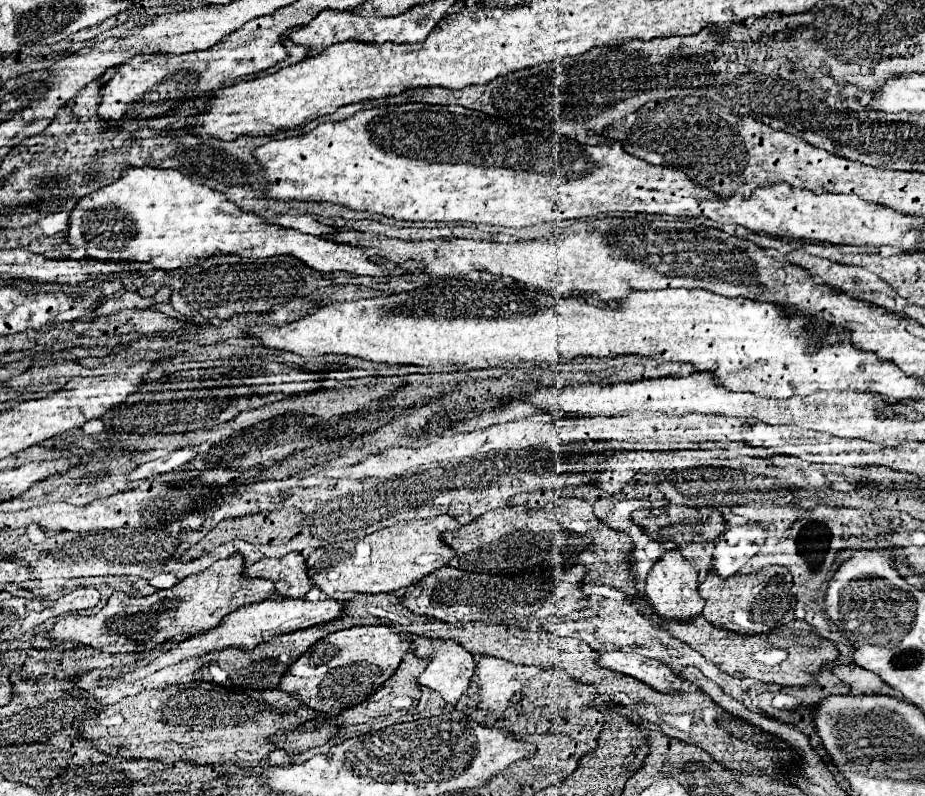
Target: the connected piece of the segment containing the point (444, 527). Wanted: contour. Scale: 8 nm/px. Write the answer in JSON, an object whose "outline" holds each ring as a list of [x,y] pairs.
{"outline":[[[438,515],[420,521],[398,523],[366,537],[344,539],[324,545],[308,557],[308,575],[316,587],[328,595],[338,593],[390,593],[422,581],[422,577],[446,567],[456,551],[442,541],[442,533],[456,529],[460,523],[450,515]]]}

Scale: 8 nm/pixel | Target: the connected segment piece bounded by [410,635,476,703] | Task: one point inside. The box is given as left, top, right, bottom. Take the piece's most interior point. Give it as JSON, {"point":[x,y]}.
{"point":[449,672]}

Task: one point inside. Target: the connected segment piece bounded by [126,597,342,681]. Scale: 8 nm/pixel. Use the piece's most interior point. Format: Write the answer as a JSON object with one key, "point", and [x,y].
{"point":[245,628]}

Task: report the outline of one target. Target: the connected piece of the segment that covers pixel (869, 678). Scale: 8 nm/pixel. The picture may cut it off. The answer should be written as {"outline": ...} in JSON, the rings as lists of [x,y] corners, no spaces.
{"outline":[[[850,663],[850,665],[834,665],[832,667],[832,673],[848,683],[852,687],[854,693],[866,693],[866,695],[872,695],[872,693],[880,693],[880,687],[882,687],[882,679],[862,667],[858,667],[856,663]]]}

